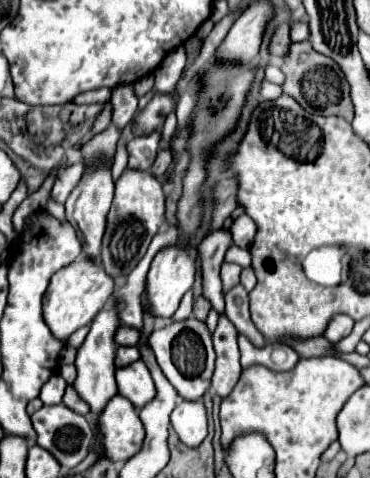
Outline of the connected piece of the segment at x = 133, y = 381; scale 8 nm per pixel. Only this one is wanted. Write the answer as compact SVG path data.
M143 360L115 370L119 394L125 396L137 410L141 410L151 398L155 398L155 384Z

